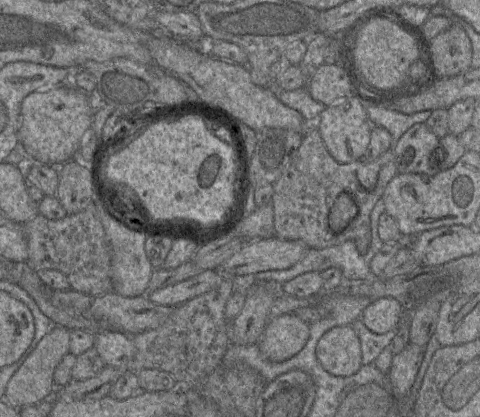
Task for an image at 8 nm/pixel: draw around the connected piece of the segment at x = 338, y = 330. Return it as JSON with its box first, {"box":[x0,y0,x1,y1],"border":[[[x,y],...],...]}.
{"box":[316,326,362,376],"border":[[[338,326],[326,332],[317,344],[316,356],[334,376],[354,375],[362,366],[360,340],[351,326]]]}

